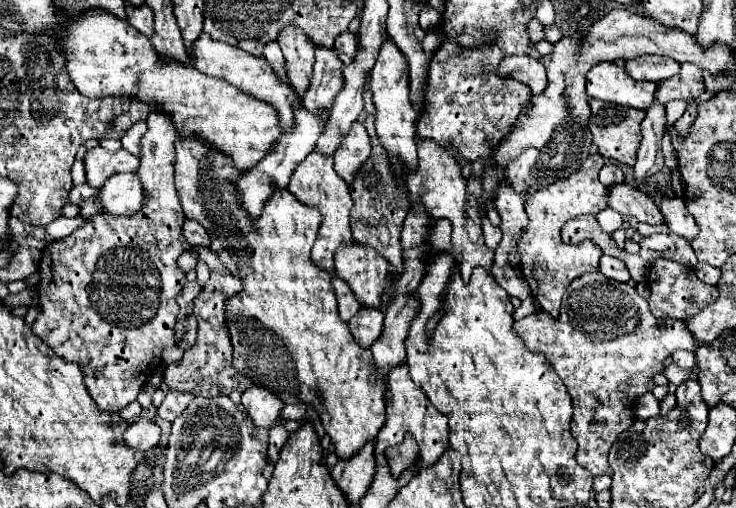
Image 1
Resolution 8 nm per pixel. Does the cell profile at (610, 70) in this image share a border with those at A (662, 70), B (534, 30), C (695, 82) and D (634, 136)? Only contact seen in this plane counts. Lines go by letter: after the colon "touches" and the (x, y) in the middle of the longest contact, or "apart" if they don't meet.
A: touches (637, 79)
B: apart
C: touches (654, 91)
D: touches (616, 104)

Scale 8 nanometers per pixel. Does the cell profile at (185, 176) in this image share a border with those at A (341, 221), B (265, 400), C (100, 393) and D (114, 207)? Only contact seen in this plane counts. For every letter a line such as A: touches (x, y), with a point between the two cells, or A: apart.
A: touches (317, 231)
B: touches (270, 391)
C: touches (175, 181)
D: apart

